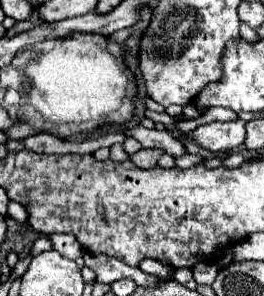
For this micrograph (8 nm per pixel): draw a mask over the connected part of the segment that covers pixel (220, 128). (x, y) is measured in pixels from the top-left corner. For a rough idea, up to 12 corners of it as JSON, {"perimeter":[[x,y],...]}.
{"perimeter":[[211,122],[189,132],[201,148],[227,152],[245,142],[245,122]]}

